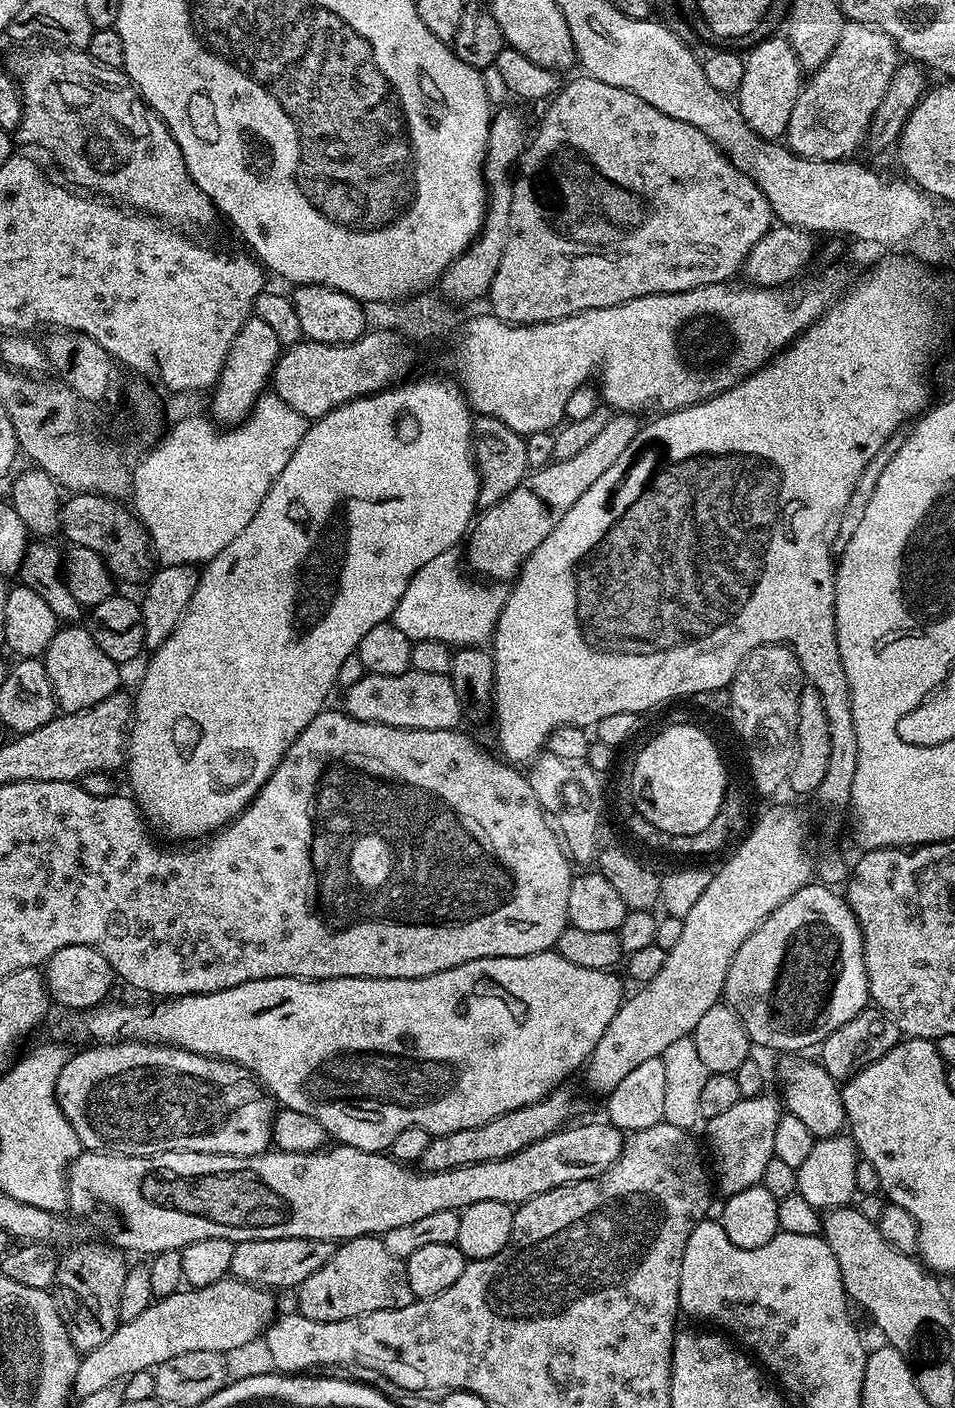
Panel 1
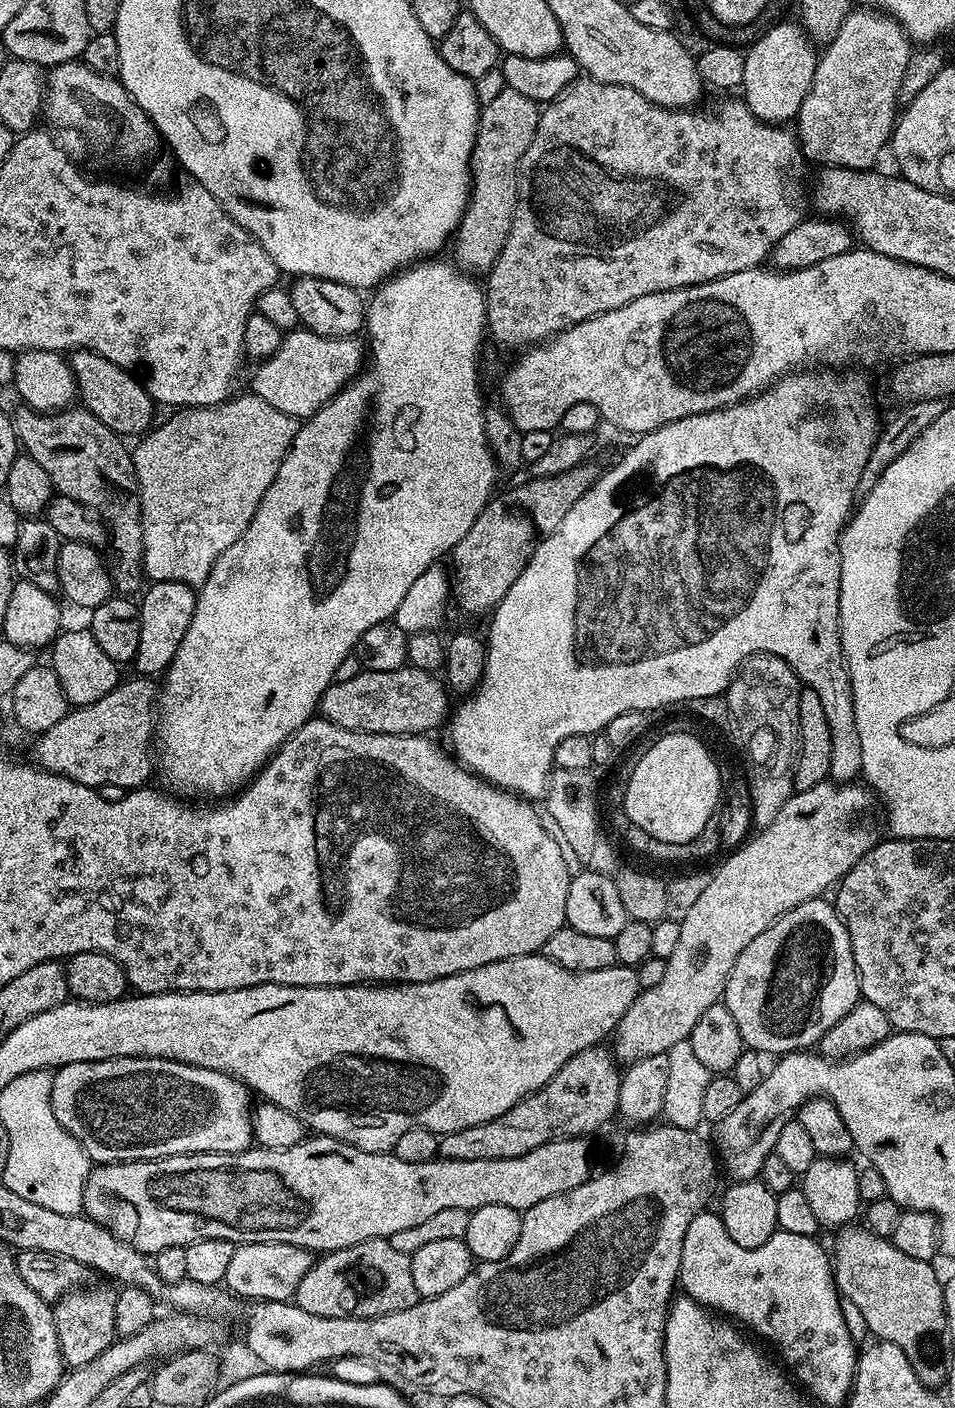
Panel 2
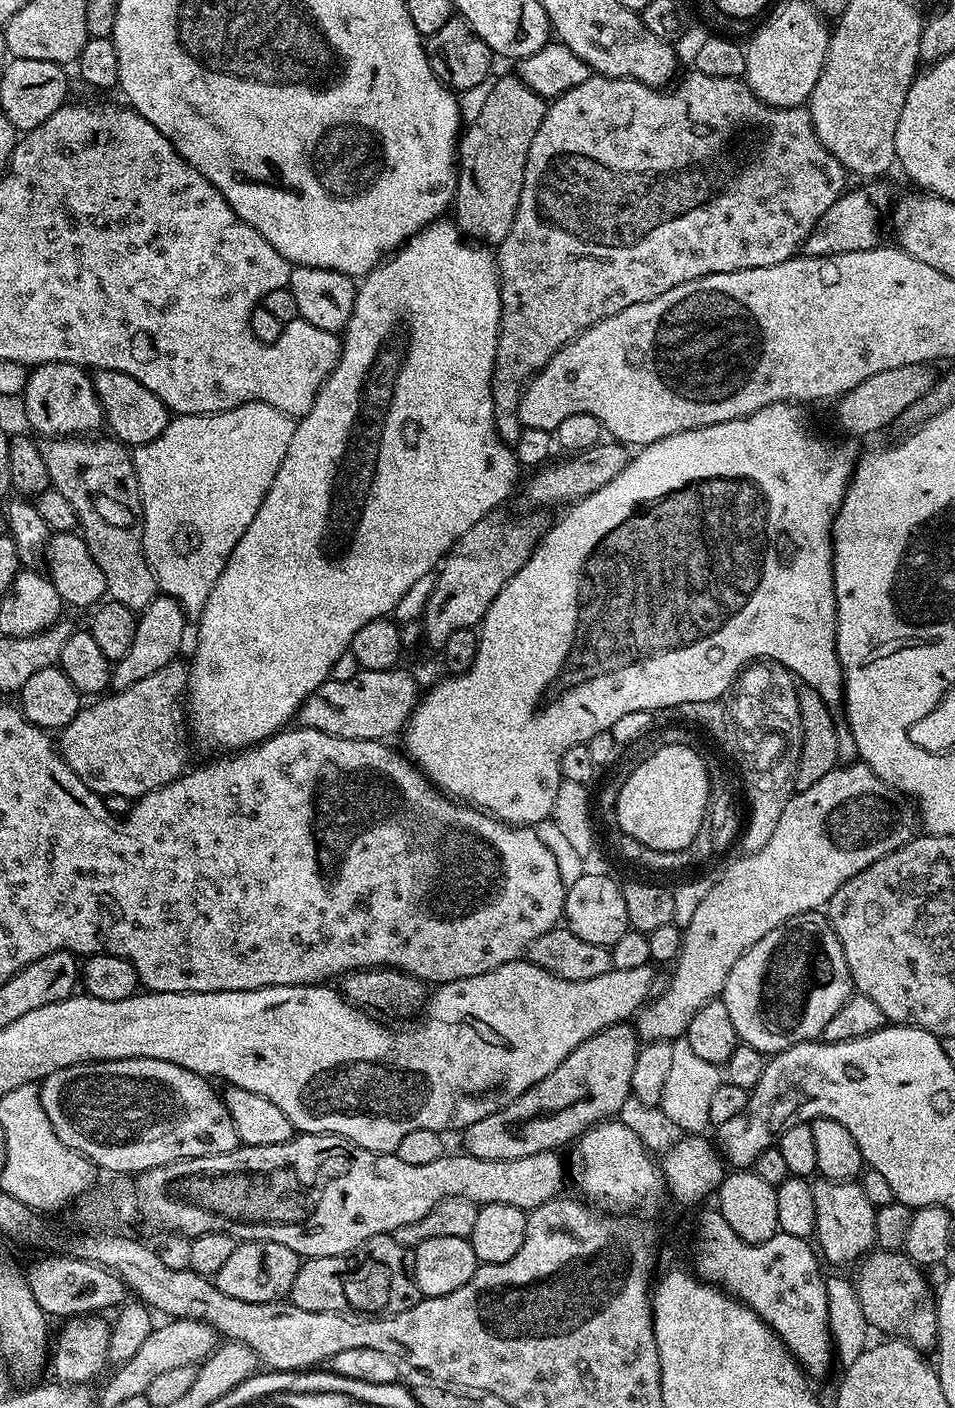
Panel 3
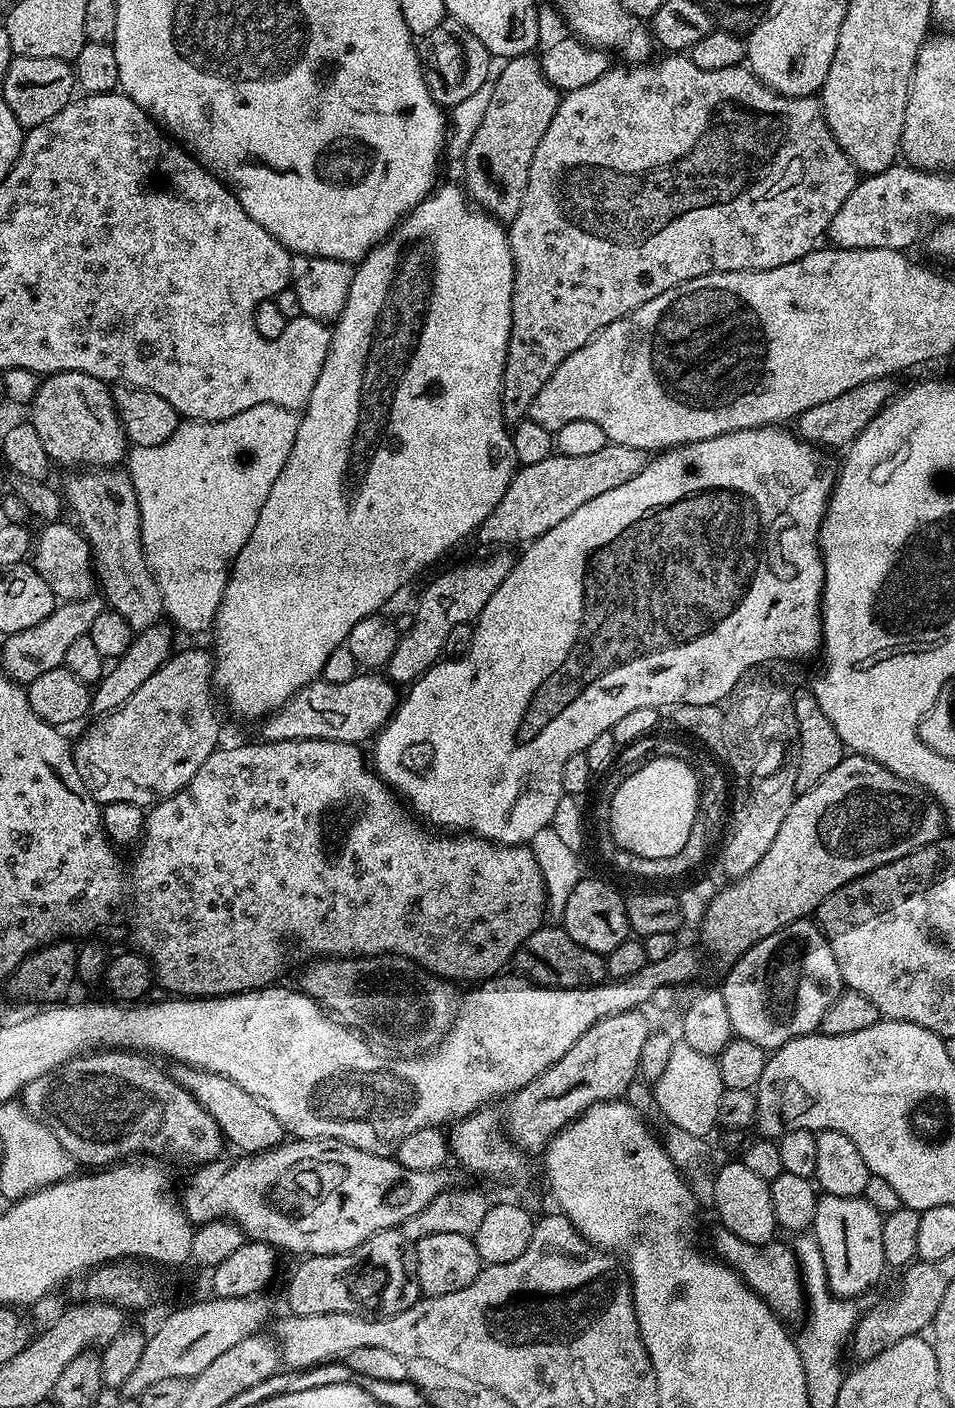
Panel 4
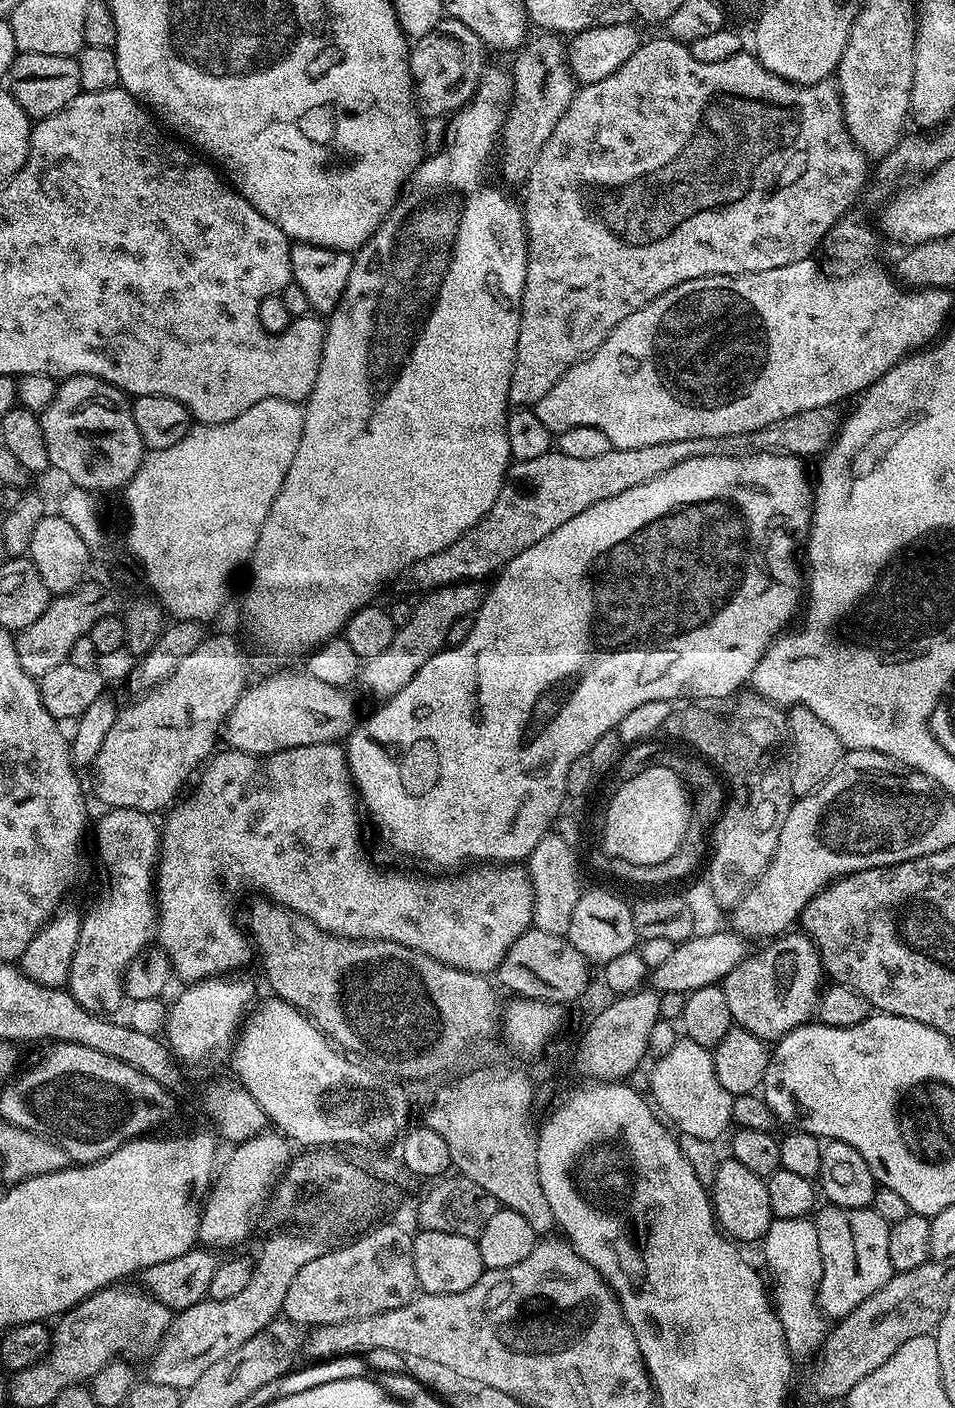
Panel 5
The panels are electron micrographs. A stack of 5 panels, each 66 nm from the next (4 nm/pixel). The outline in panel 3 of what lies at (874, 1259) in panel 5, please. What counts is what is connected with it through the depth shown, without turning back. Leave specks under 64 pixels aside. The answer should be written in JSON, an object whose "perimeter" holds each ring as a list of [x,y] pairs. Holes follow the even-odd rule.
{"perimeter":[[[820,1178],[812,1184],[812,1189],[814,1190],[814,1214],[816,1215],[814,1240],[823,1259],[827,1263],[829,1260],[832,1264],[853,1263],[852,1265],[863,1260],[869,1252],[873,1251],[876,1244],[877,1208],[870,1202],[870,1198],[862,1194],[859,1183],[856,1182],[833,1182]]]}

